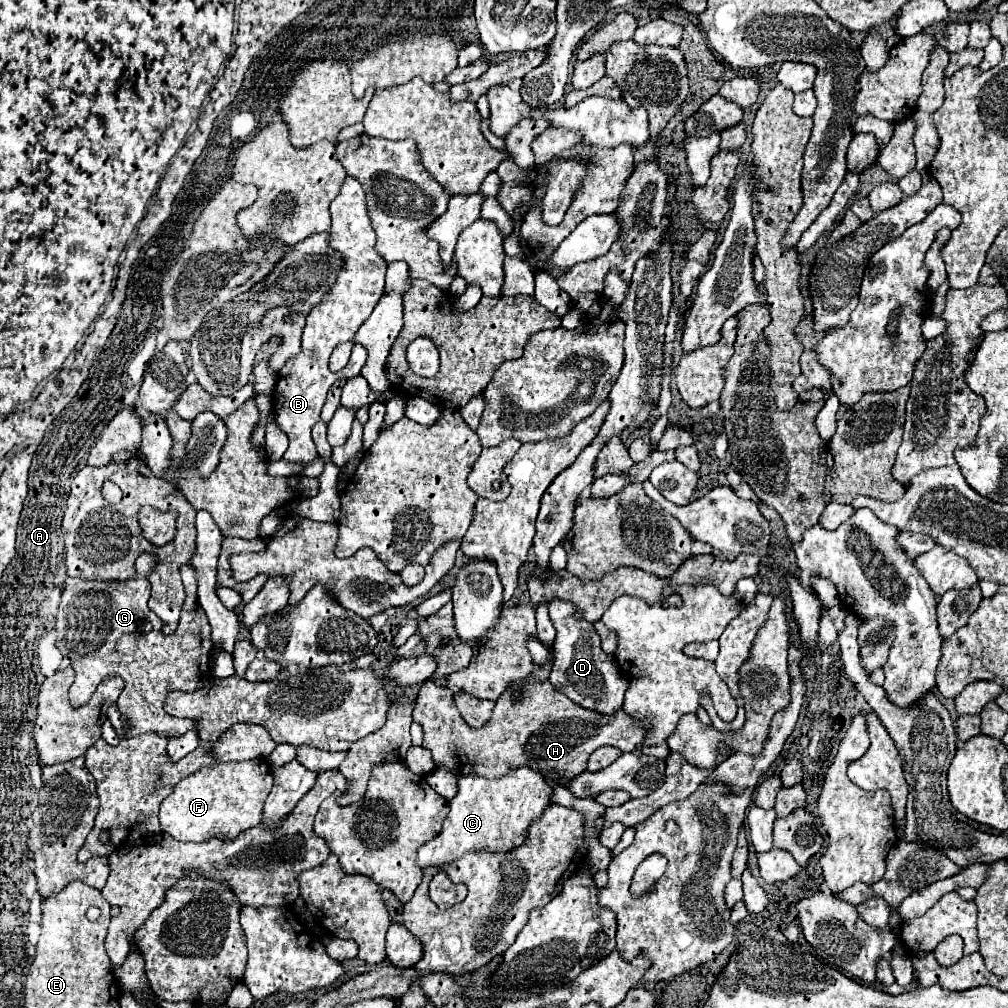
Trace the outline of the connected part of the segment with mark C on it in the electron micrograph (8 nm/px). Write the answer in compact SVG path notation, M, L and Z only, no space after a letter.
M520 768L518 772L510 772L510 776L498 778L498 780L486 780L474 774L468 774L458 780L458 794L448 802L450 812L444 818L444 826L436 838L426 842L424 846L418 848L418 858L416 864L426 870L426 868L438 868L438 874L434 874L430 882L430 898L438 904L438 908L450 908L452 904L460 902L464 898L464 886L462 884L452 884L450 876L444 874L444 866L452 864L466 852L512 852L514 848L526 844L528 840L528 828L534 820L538 820L544 810L552 804L552 786L544 780L542 774L530 770L530 768Z

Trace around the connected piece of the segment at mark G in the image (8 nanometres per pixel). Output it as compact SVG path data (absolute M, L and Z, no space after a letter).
M142 552L134 566L138 570L136 578L130 578L126 582L68 578L56 616L56 646L64 656L70 658L76 672L76 680L70 686L70 704L74 708L86 704L100 684L100 678L106 678L108 674L122 676L126 686L120 694L120 712L128 724L124 730L126 738L138 736L142 732L182 736L188 730L194 730L194 720L168 716L168 712L164 710L164 698L170 690L196 692L204 688L206 682L212 678L210 622L206 612L198 604L196 570L190 568L190 564L180 568L182 582L188 584L184 584L186 602L182 608L178 630L164 636L160 632L160 622L156 622L156 614L152 614L148 608L148 574L150 568L156 564L152 556L154 554L150 552Z

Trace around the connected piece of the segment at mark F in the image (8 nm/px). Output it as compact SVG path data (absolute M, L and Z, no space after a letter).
M266 760L224 762L214 768L200 768L164 798L160 806L160 826L182 842L206 842L210 838L234 838L262 820L264 800L274 784L274 776Z

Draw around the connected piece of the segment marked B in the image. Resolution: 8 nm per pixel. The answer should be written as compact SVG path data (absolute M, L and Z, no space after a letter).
M350 176L344 180L340 194L330 204L330 212L332 212L330 244L334 250L342 252L342 256L346 258L346 266L338 274L338 280L330 288L328 296L312 308L312 312L306 320L304 332L302 332L302 352L296 358L288 360L286 366L278 372L278 382L272 392L274 422L290 438L290 446L284 452L284 460L300 464L304 468L318 458L318 450L316 450L310 430L320 420L320 410L326 402L328 390L334 386L336 380L358 376L366 364L368 350L362 344L354 344L352 356L340 372L330 372L328 358L340 342L354 340L354 334L370 316L374 302L378 302L378 298L382 296L384 276L386 276L386 268L388 268L388 262L374 248L376 234L372 230L372 224L370 224L370 218L366 212L364 190L358 184L358 180L354 180Z

